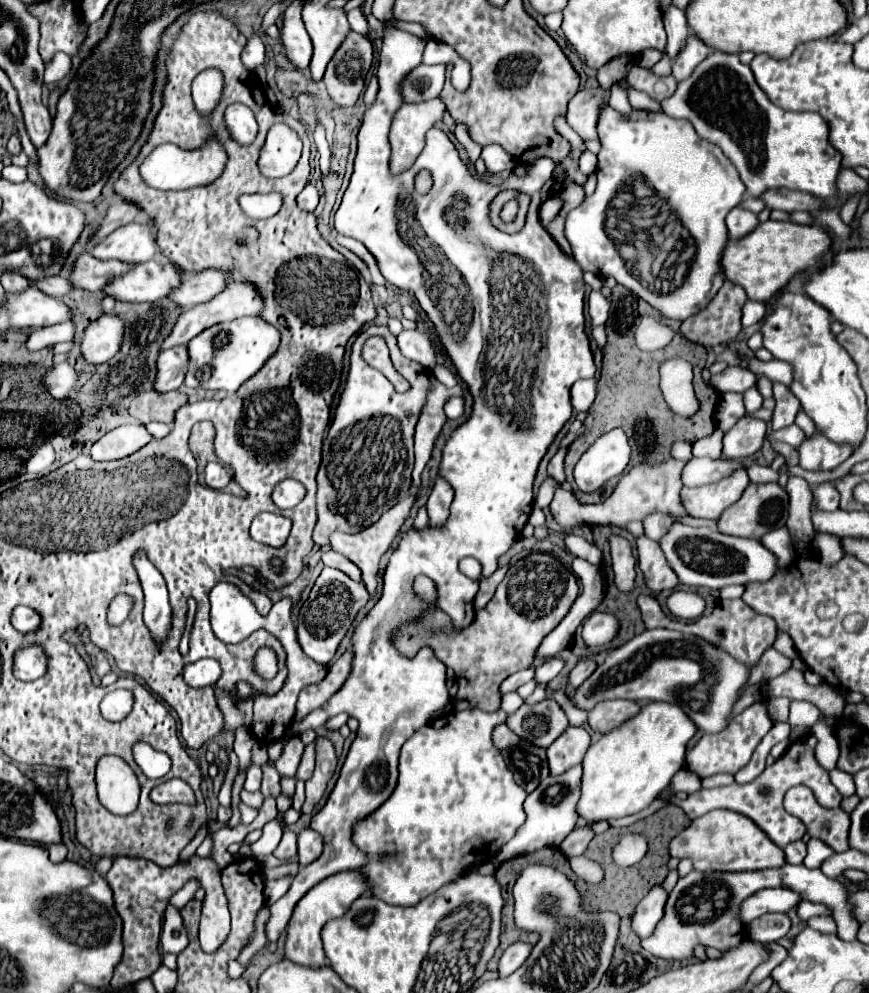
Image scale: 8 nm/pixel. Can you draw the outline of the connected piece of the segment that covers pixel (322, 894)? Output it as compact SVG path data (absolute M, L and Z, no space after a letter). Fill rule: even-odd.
M347 870L347 872L339 872L335 876L329 876L327 880L319 882L317 886L313 886L295 906L295 912L289 920L287 926L287 942L285 942L285 958L293 960L295 964L301 966L323 966L325 964L325 952L323 952L323 944L321 944L321 928L325 926L325 922L339 918L347 912L347 908L365 892L369 892L371 884L367 882L367 876L359 870Z

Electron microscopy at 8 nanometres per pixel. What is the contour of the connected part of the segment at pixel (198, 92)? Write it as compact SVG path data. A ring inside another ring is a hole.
M205 70L193 80L193 100L199 112L209 114L223 92L223 74L217 70Z

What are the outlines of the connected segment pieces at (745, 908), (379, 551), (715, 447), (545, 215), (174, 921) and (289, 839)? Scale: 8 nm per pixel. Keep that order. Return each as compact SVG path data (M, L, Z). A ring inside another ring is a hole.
M771 888L771 890L759 890L747 900L743 900L739 908L739 920L747 926L751 920L767 914L767 912L787 912L795 908L801 902L799 894L785 890L785 888Z
M413 496L401 500L399 504L395 504L395 508L391 508L389 512L385 512L371 528L365 528L363 532L357 532L357 534L335 532L335 534L331 536L331 546L333 546L333 550L335 550L335 552L341 552L341 554L347 556L347 558L351 558L351 562L357 564L357 568L361 570L363 582L365 582L369 594L373 594L375 588L377 588L377 578L375 578L375 576L377 576L377 570L379 570L379 560L381 560L381 556L387 552L387 548L391 546L391 540L393 540L395 534L399 532L401 524L407 520L409 508L413 506L413 500L415 500Z
M716 428L709 437L697 440L695 444L692 444L693 457L707 456L707 458L715 458L715 460L721 458L723 436L723 432Z
M555 196L552 199L546 200L539 209L539 218L541 224L545 227L558 214L563 205L562 200Z
M167 906L165 920L163 920L163 932L161 932L161 948L163 952L179 954L187 948L187 930L183 926L183 920L179 916L179 910L175 906Z
M285 830L283 838L273 854L281 860L289 860L289 858L297 856L297 834L291 830Z

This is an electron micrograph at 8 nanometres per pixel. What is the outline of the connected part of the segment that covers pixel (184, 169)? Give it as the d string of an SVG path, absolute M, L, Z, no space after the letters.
M210 137L207 140L207 146L192 151L181 150L175 144L161 144L143 160L143 164L139 166L139 172L141 172L141 178L153 188L165 191L187 190L201 184L211 184L223 172L225 160L227 156L222 144L215 137Z

